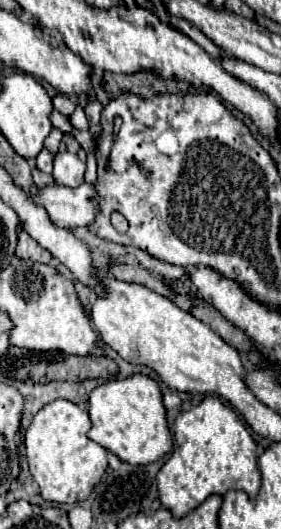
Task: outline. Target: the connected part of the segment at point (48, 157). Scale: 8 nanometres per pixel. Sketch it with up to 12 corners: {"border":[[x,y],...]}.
{"border":[[49,149],[37,155],[37,169],[51,173],[53,157]]}

